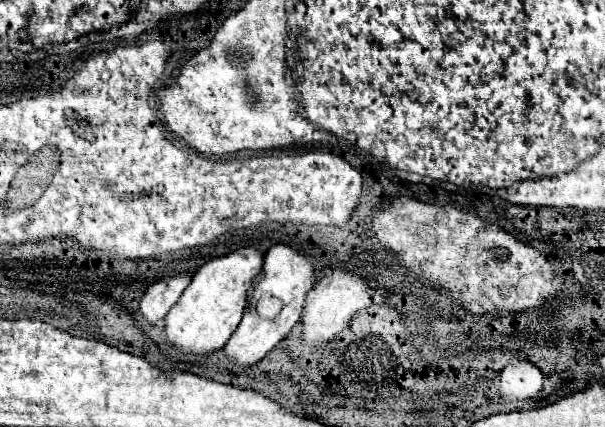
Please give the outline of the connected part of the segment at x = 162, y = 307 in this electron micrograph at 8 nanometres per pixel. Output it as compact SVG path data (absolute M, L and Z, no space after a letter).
M177 275L151 285L139 303L139 313L143 315L143 319L149 321L151 325L163 319L167 311L173 307L173 303L177 303L189 281L191 281L189 275Z

